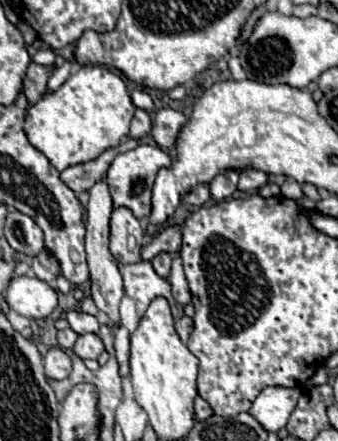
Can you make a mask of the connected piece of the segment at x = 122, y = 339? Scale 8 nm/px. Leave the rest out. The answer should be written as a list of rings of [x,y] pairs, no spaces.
[[[119,325],[113,329],[115,333],[115,355],[117,355],[117,361],[119,361],[119,367],[121,367],[121,375],[129,373],[129,331]]]

